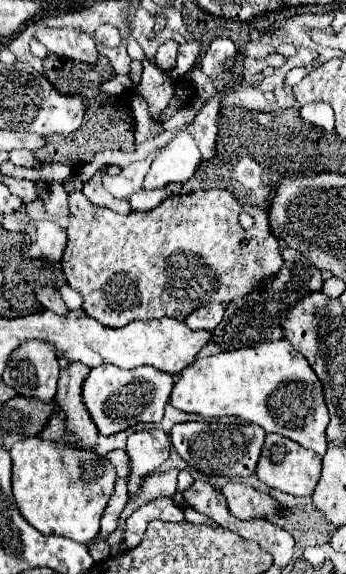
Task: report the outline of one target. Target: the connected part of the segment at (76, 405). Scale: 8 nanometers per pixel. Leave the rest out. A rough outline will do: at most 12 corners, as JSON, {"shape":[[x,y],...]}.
{"shape":[[71,361],[61,369],[55,395],[67,431],[91,449],[97,427],[81,399],[91,369]]}

